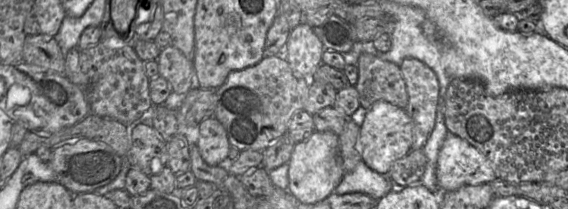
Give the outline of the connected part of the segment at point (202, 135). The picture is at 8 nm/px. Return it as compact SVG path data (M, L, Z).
M214 116L199 124L197 147L208 165L226 165L232 144L226 129Z

